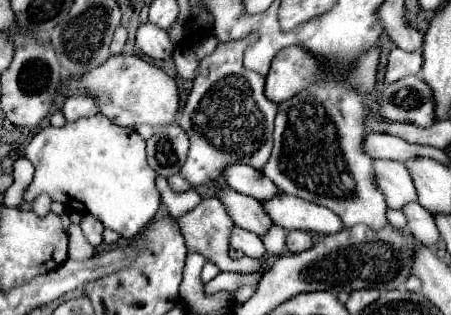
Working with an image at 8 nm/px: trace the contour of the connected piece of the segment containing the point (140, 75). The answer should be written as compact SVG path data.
M129 54L109 56L109 60L103 66L85 74L85 78L65 84L61 88L61 94L63 96L93 94L99 102L101 114L105 114L111 122L119 126L131 126L131 128L139 124L159 126L165 122L173 122L173 116L179 108L179 94L175 80L169 78L163 70L147 64L143 58Z

